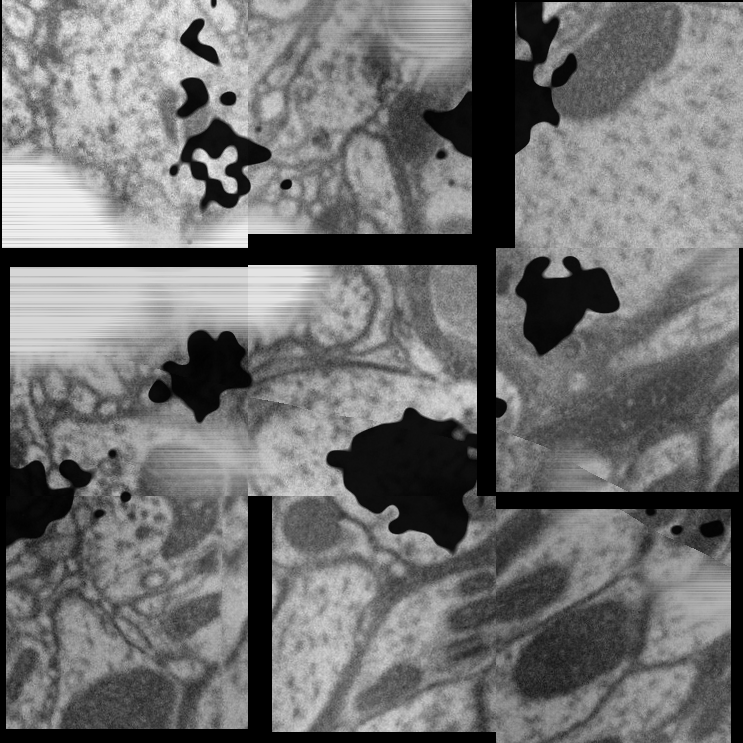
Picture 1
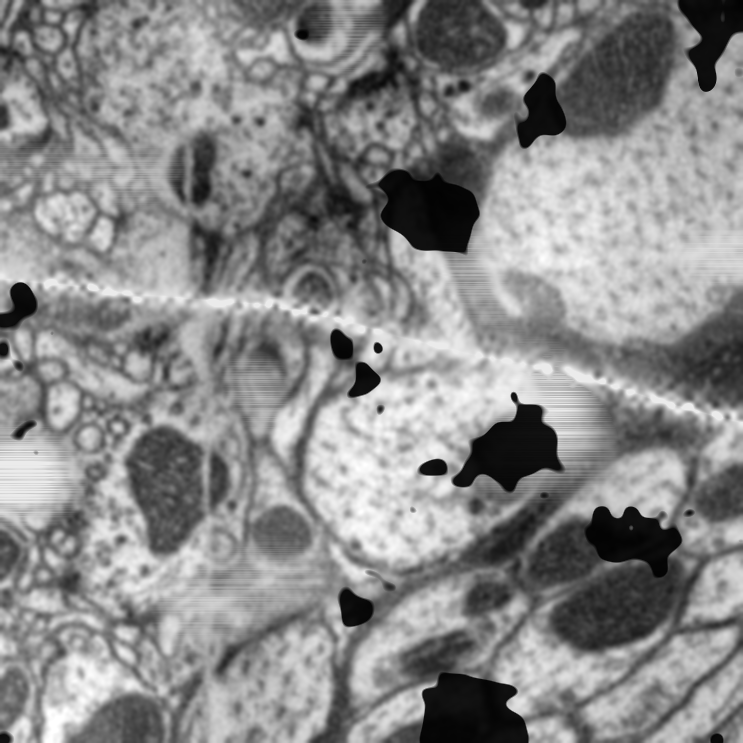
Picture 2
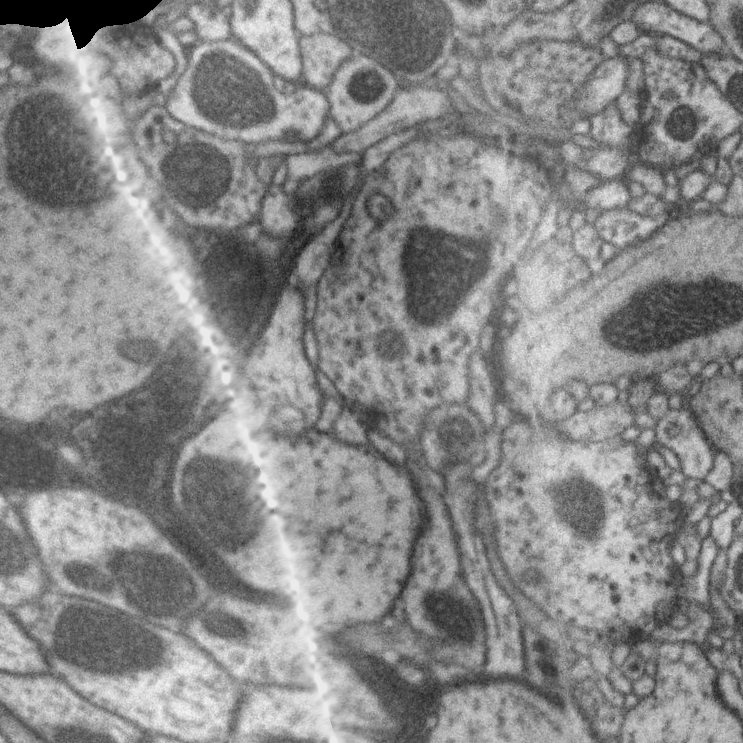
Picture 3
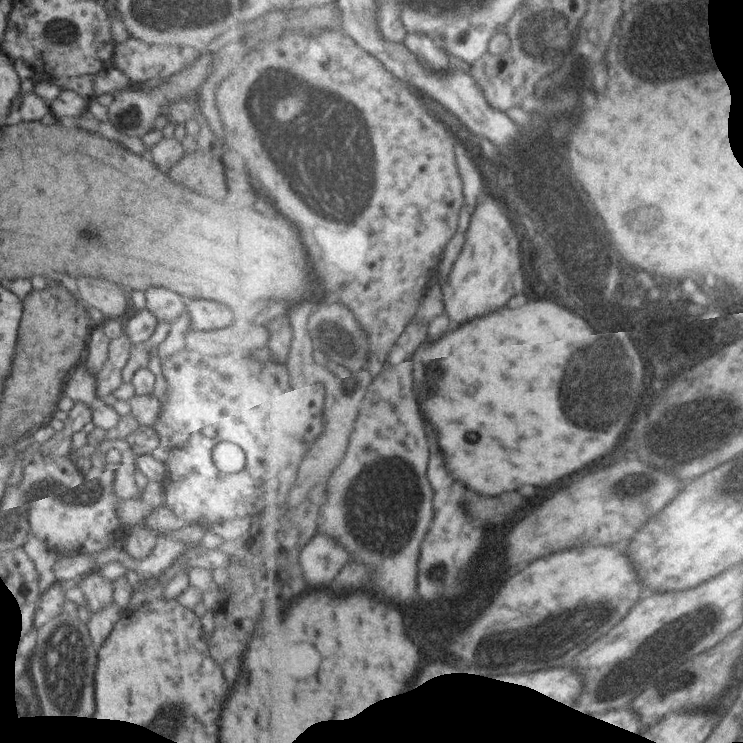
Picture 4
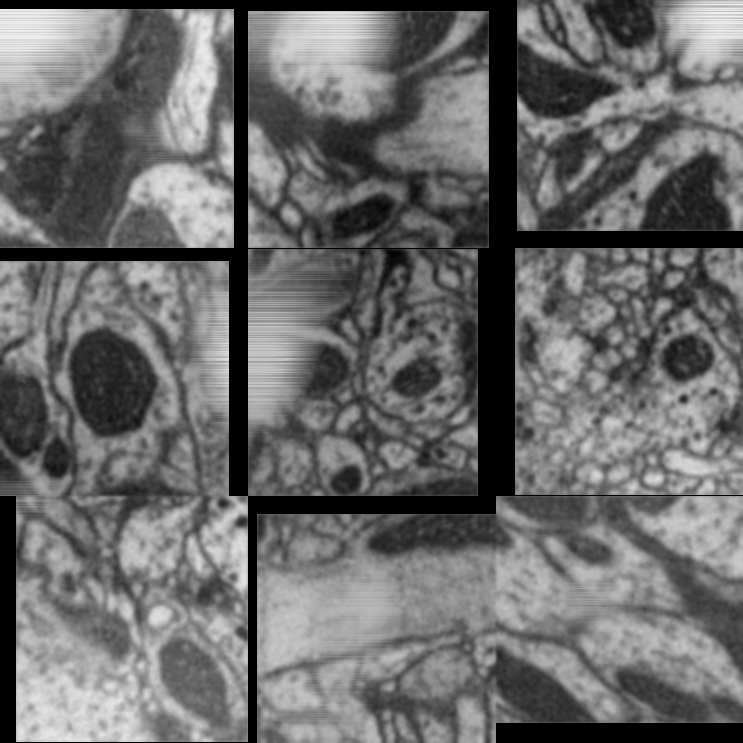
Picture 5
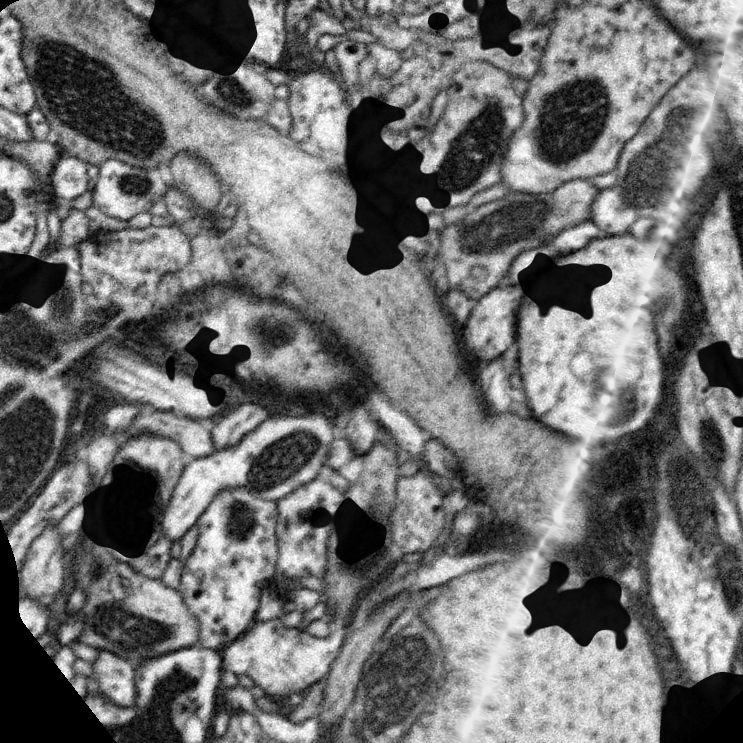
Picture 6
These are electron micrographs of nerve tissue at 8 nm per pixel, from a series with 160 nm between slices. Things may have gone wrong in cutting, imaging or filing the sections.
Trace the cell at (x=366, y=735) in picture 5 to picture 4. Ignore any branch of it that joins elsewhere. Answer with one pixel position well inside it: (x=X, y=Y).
(x=166, y=305)

